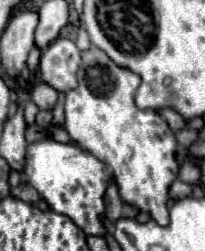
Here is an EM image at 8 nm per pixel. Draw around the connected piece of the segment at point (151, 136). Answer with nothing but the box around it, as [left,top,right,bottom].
[65,47,179,227]

